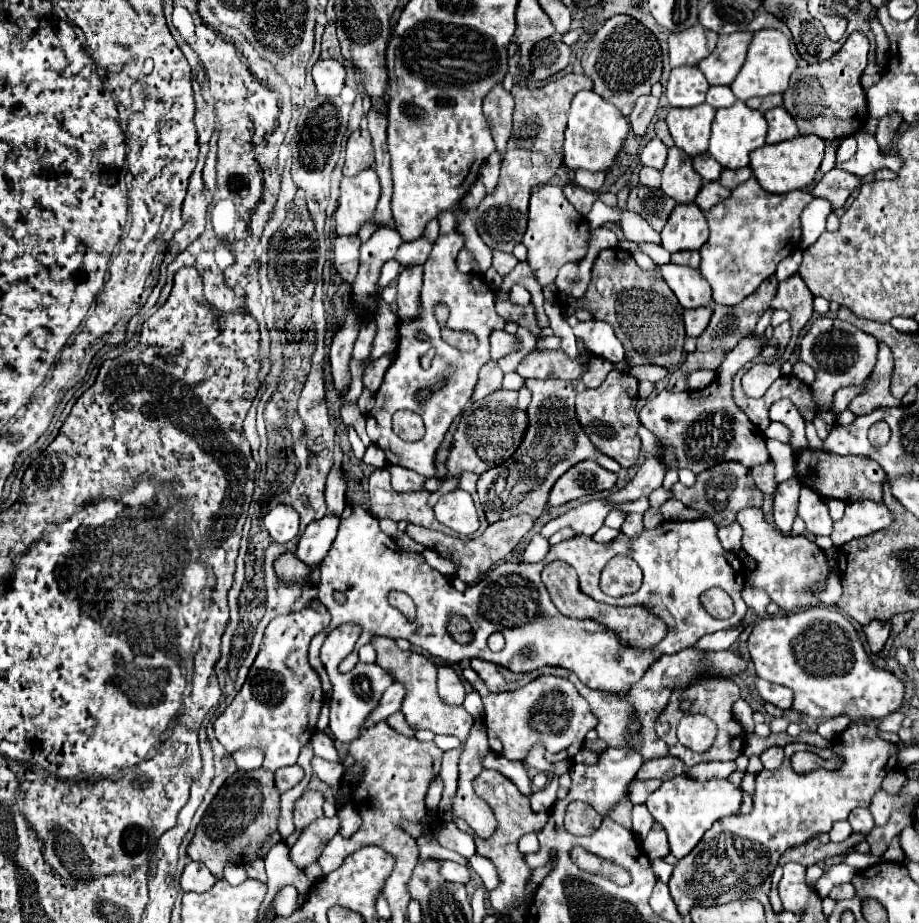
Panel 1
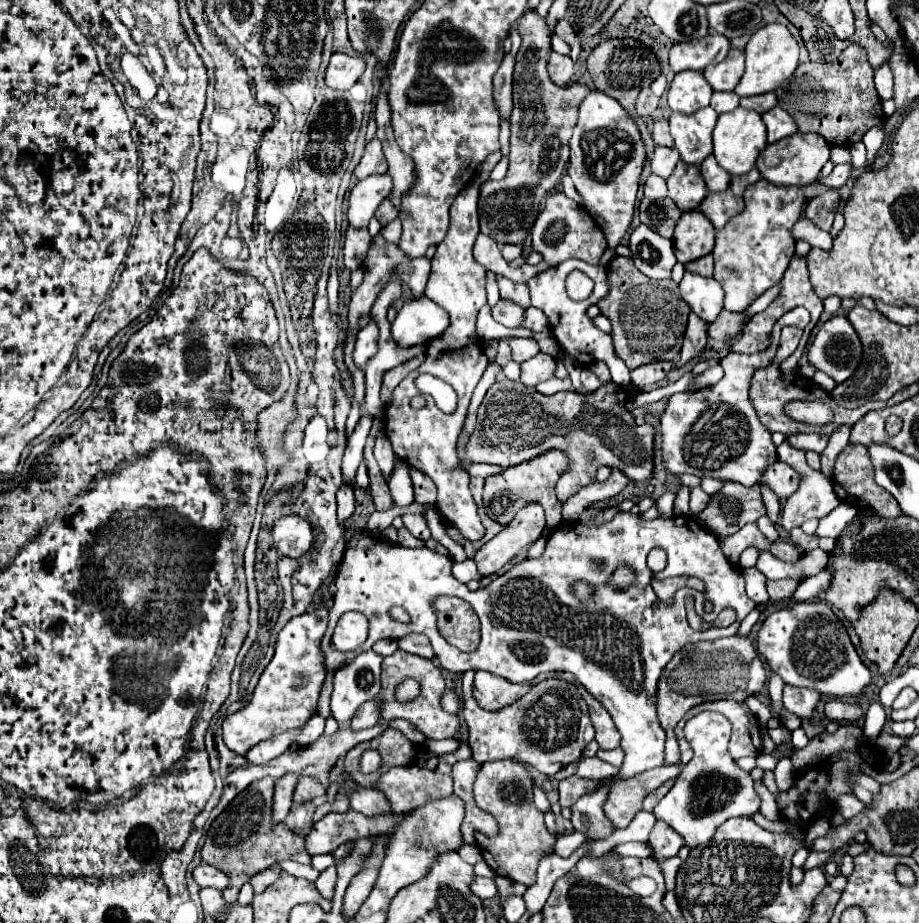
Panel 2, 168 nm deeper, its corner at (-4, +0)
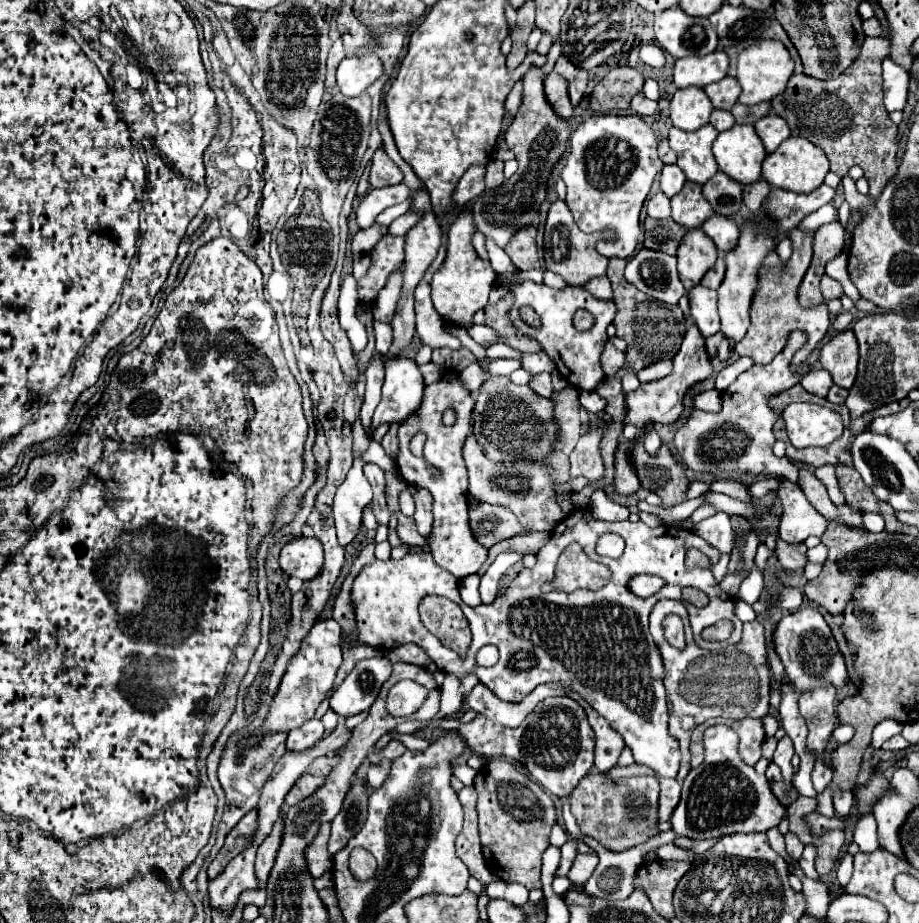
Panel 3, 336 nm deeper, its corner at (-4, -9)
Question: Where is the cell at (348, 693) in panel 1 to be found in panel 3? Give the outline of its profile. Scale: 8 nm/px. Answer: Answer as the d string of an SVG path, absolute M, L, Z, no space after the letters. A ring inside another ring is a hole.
M387 657L363 659L343 679L331 695L331 709L341 717L351 717L367 711L379 695L381 685L391 675L391 661Z

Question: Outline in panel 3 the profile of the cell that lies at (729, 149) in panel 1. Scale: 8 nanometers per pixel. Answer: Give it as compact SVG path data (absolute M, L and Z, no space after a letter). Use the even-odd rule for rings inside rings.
M733 125L717 135L713 155L725 175L747 185L761 179L761 163L767 153L753 125Z

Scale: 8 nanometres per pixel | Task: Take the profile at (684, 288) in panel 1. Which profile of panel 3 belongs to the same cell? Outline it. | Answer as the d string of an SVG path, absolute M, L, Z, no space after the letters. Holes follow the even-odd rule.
M703 285L689 291L691 317L699 331L709 337L719 331L719 313L717 313L717 291L711 291Z

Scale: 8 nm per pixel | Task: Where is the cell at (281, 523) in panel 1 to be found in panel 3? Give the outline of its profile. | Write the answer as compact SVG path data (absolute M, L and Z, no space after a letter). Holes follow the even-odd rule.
M315 537L291 539L283 547L279 563L289 577L311 581L323 569L323 545Z

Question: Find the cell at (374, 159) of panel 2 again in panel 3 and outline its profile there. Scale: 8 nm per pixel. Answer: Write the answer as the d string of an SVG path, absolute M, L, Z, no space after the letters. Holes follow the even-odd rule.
M377 149L369 171L371 187L387 187L387 185L397 185L401 181L403 181L401 169L393 163L393 159L383 149Z

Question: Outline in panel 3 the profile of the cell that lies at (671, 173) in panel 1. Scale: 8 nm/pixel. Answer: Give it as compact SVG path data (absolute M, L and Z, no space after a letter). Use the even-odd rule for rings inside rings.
M687 181L683 191L671 199L671 209L673 209L673 219L685 229L697 229L701 227L711 215L713 209L707 203L707 199L701 193L701 185Z

